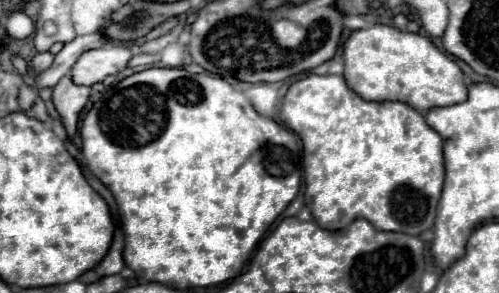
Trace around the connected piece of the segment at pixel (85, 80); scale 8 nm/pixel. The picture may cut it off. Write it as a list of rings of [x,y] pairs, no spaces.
[[[102,46],[84,52],[70,70],[72,82],[78,86],[92,86],[102,82],[106,76],[126,68],[132,58],[132,50],[124,46]]]

